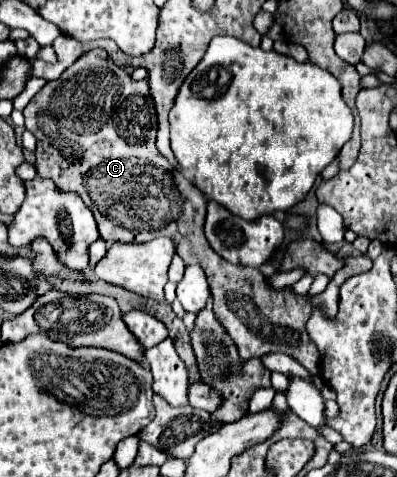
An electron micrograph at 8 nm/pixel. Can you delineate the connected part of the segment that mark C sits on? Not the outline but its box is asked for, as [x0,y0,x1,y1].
[23,50,372,376]

